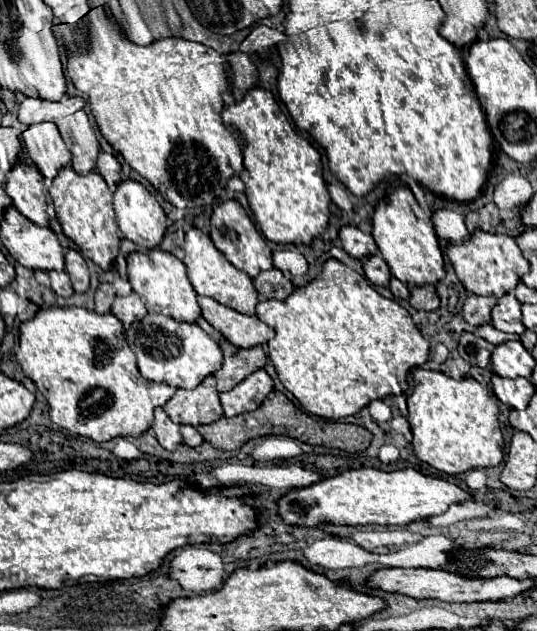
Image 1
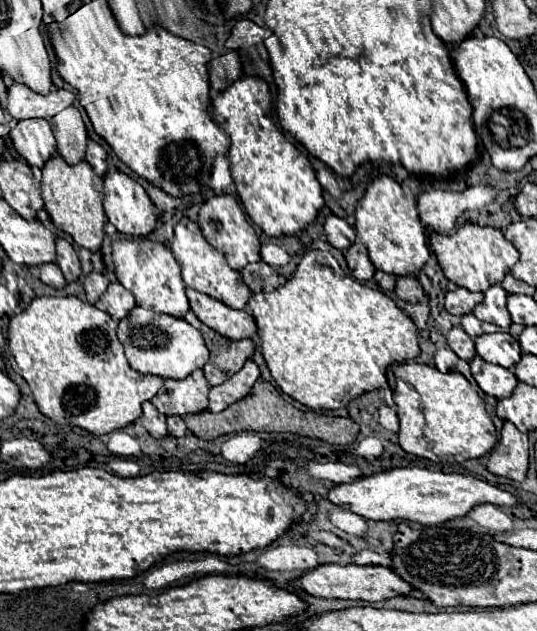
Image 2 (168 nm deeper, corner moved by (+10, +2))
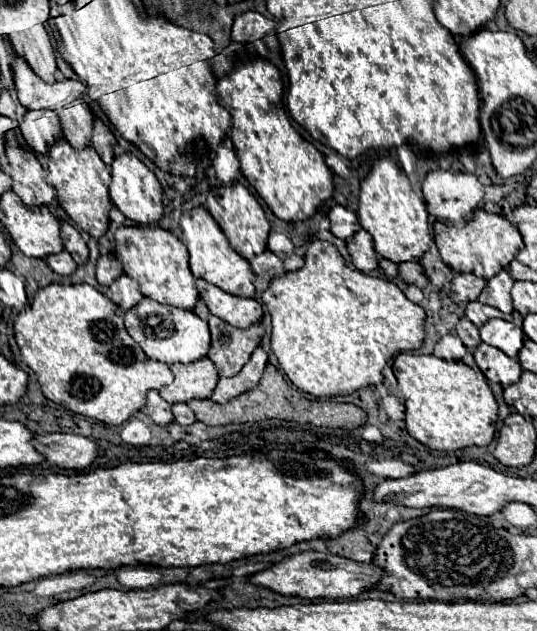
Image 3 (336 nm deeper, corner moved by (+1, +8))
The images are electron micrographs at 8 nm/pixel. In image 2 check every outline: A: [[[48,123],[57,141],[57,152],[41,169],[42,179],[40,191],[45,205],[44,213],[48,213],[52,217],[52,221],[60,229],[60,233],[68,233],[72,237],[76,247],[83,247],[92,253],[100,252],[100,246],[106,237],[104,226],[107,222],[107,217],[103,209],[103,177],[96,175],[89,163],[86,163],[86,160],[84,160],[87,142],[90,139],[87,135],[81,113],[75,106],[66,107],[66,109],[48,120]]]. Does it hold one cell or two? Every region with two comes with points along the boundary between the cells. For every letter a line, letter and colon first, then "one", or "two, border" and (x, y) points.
A: two, border (57, 152), (69, 164), (75, 164), (83, 160)

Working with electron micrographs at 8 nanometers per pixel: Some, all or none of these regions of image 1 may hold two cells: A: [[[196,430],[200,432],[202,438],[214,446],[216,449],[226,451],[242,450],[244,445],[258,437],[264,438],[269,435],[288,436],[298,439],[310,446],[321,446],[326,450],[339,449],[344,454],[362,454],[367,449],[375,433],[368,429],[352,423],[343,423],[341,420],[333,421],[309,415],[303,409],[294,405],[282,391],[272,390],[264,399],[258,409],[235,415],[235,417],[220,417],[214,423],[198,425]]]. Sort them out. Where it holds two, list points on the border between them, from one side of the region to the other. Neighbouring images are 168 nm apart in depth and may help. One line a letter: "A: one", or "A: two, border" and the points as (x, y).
A: one

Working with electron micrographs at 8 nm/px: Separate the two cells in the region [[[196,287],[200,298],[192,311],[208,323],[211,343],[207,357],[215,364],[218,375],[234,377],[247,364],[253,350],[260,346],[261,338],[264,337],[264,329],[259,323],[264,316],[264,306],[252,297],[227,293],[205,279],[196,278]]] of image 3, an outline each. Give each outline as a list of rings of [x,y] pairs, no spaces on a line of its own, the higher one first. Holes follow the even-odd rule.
[[[196,278],[196,287],[199,290],[200,299],[207,305],[209,311],[229,325],[247,329],[261,322],[264,316],[264,306],[257,299],[232,295],[205,279]]]
[[[199,298],[192,310],[200,319],[208,323],[210,348],[207,357],[213,361],[218,375],[234,377],[251,358],[253,350],[260,346],[264,329],[255,323],[247,329],[239,329],[215,317],[204,301]]]

